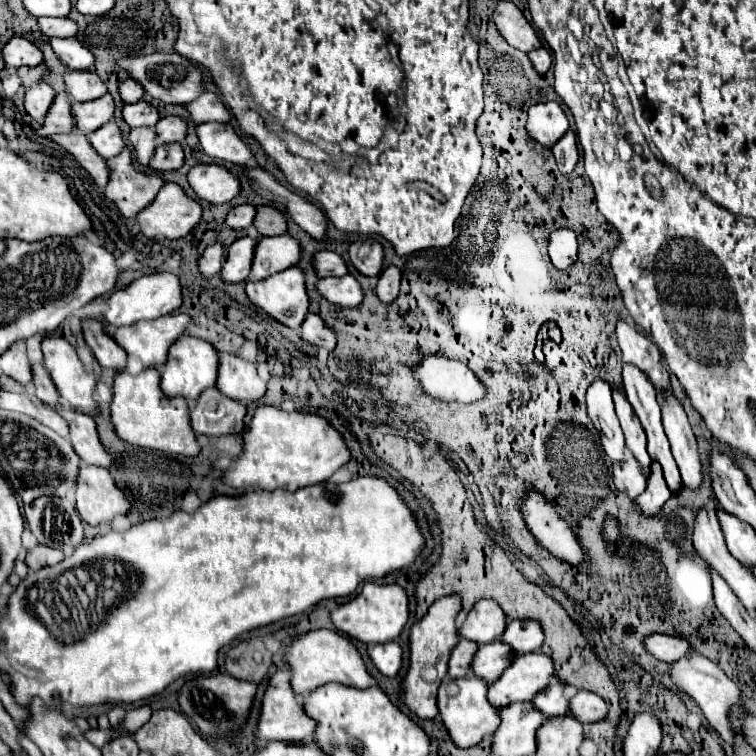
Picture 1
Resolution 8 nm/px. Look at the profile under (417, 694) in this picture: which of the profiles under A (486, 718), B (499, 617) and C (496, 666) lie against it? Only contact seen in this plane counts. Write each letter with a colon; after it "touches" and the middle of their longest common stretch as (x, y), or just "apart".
A: touches (437, 695)
B: touches (458, 631)
C: apart

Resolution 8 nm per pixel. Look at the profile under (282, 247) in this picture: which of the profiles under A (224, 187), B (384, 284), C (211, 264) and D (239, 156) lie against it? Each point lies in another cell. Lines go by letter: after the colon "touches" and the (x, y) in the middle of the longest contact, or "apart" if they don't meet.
A: apart
B: apart
C: apart
D: apart

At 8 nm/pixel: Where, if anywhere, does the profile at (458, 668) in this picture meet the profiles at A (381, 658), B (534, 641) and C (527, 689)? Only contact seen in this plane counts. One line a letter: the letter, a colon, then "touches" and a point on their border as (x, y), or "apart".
A: apart
B: apart
C: apart

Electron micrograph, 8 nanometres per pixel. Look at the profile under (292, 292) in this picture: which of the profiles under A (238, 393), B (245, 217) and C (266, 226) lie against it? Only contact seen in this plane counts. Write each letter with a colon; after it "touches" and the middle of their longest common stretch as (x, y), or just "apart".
A: apart
B: apart
C: apart

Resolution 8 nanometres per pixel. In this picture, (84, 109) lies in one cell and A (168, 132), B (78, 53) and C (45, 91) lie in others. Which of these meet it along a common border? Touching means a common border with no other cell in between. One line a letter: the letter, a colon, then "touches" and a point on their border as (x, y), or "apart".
A: apart
B: apart
C: apart

